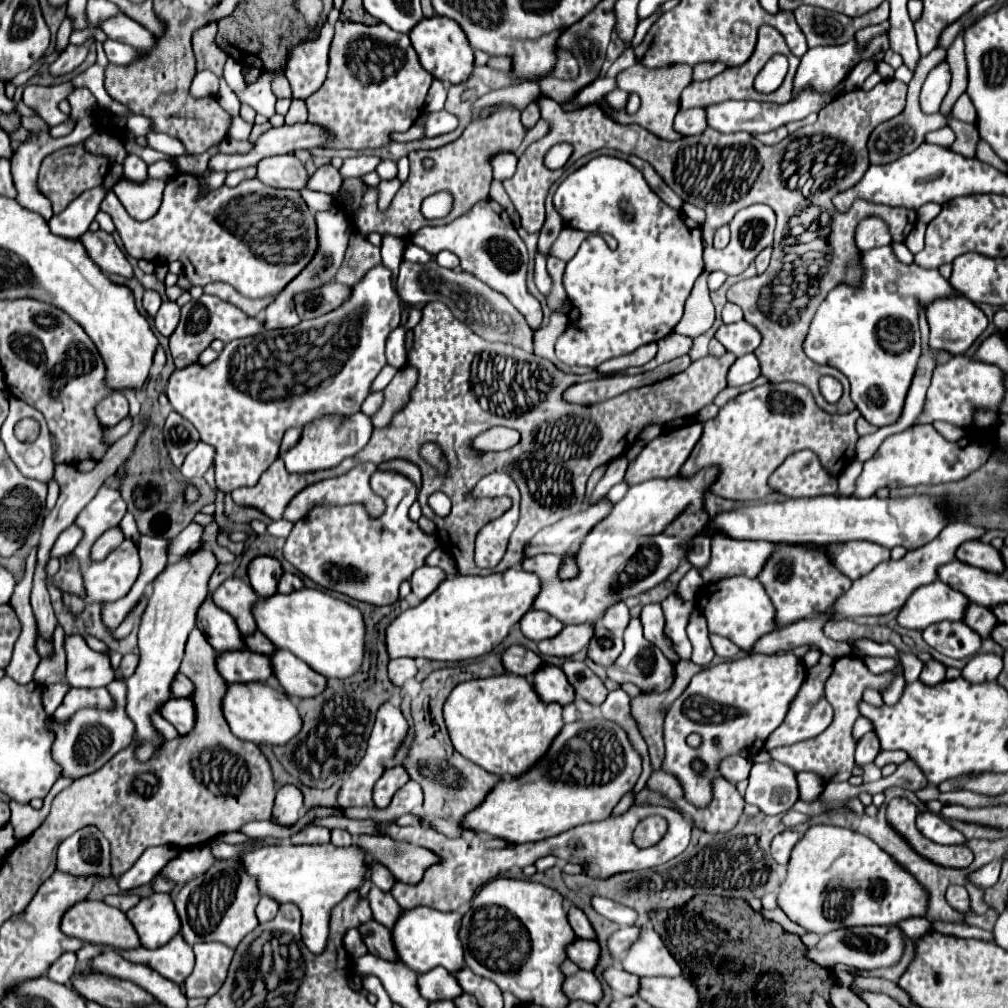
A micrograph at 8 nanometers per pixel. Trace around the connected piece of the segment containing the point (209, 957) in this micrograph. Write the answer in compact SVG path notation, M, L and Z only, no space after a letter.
M199 942L195 950L195 968L185 980L187 998L211 998L225 982L233 948L215 942Z

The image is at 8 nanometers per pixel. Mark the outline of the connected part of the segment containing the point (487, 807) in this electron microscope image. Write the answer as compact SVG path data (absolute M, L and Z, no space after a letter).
M577 720L561 728L547 754L525 774L495 784L485 800L463 816L461 826L509 844L539 842L583 822L609 818L621 796L635 786L639 774L641 756L617 722Z

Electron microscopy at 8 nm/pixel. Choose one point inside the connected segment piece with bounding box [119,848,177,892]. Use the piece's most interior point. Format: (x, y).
(147, 867)

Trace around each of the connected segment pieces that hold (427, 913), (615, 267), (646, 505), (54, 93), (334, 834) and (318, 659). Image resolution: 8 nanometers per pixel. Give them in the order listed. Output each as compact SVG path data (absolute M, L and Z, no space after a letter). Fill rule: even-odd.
M415 906L411 910L401 910L401 916L397 918L395 928L391 930L393 948L397 952L397 958L405 962L411 970L415 970L417 974L429 972L435 966L443 966L451 974L455 974L457 970L465 966L463 948L457 938L459 920L461 916L457 912L439 912L429 906Z
M597 156L569 174L559 184L553 196L553 206L567 228L589 234L607 232L619 242L617 250L579 250L575 258L567 262L563 286L571 306L579 310L579 318L569 322L565 332L559 336L555 346L557 358L569 366L597 368L605 360L631 354L639 346L659 342L671 334L683 316L683 306L695 280L703 272L701 226L693 224L683 212L663 204L663 200L647 188L647 182L637 168L611 156Z
M713 466L703 468L691 478L675 476L667 480L647 480L635 488L629 488L625 498L615 504L609 516L595 524L595 528L583 540L577 552L581 572L575 580L559 580L557 570L561 556L543 554L523 560L523 568L539 574L543 580L543 592L535 598L533 608L549 612L563 624L597 622L611 604L625 600L625 596L637 596L663 582L679 566L679 562L685 560L681 548L683 544L673 544L673 538L689 540L709 522L709 516L705 516L703 496L717 476L719 468ZM683 514L695 514L691 526L683 526L683 520L687 520Z
M69 82L59 84L59 86L51 86L51 88L29 84L29 86L25 86L25 90L23 90L23 102L25 102L29 108L35 108L35 110L39 112L39 116L41 116L49 126L57 126L57 124L65 122L65 118L67 118L67 116L57 108L57 104L59 104L61 100L65 100L71 90L73 90L73 86L71 86Z
M333 828L333 830L331 830L331 842L333 842L335 846L349 846L349 844L353 844L353 838L351 838L351 834L349 834L347 830L337 830L337 828Z
M301 588L291 594L273 594L269 598L257 598L253 604L253 616L257 630L265 634L275 648L283 648L293 652L297 658L301 658L305 664L309 664L315 672L323 674L325 678L347 678L359 670L359 664L363 660L363 614L359 608L325 594L315 588Z

